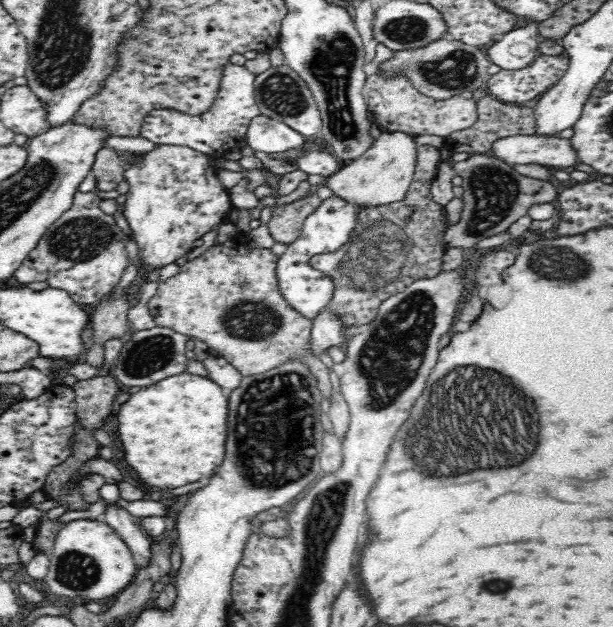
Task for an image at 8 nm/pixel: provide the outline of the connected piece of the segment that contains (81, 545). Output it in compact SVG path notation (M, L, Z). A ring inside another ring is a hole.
M86 519L72 521L58 531L49 561L48 589L63 599L73 599L72 603L107 601L130 586L137 570L133 553L114 528Z

